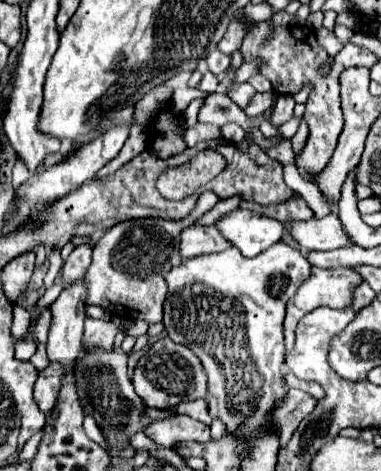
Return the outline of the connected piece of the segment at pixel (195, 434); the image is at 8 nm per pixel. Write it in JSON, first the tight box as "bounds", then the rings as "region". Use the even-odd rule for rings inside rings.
{"bounds":[145,415,209,447],"region":[[[175,415],[161,421],[153,421],[151,427],[147,427],[145,435],[161,447],[173,447],[177,441],[205,443],[209,439],[209,427],[189,415]]]}

